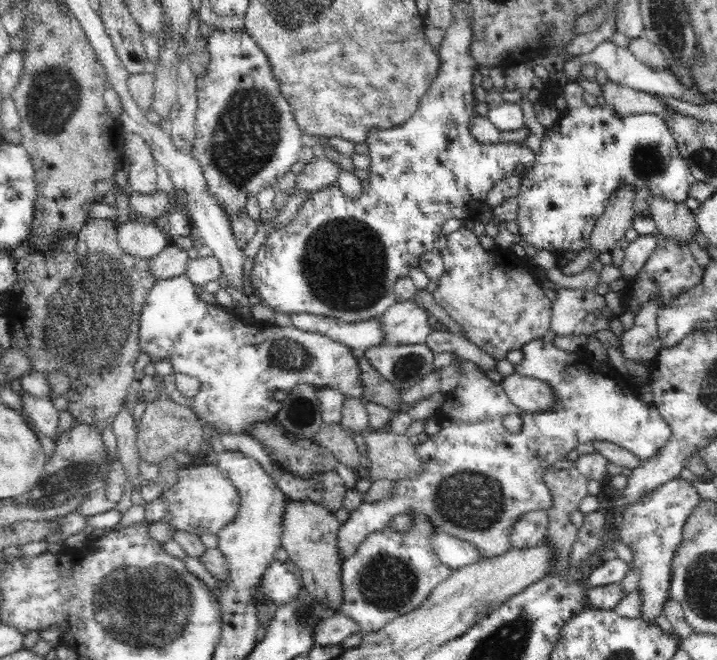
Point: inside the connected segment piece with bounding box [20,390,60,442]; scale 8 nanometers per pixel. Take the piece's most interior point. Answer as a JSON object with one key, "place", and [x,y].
{"place":[40,411]}

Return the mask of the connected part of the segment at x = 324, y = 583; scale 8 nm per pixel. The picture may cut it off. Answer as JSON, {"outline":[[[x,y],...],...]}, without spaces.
{"outline":[[[287,500],[286,514],[283,516],[281,546],[289,554],[289,560],[301,570],[303,588],[309,598],[324,606],[331,614],[339,614],[344,604],[344,588],[341,581],[342,560],[339,558],[338,532],[340,521],[328,508],[310,502]]]}

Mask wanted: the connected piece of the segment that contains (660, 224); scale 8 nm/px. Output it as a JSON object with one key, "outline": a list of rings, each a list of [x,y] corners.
{"outline":[[[652,198],[649,214],[655,220],[660,235],[686,245],[690,240],[695,240],[694,235],[699,224],[697,216],[686,203],[672,203],[662,198]]]}

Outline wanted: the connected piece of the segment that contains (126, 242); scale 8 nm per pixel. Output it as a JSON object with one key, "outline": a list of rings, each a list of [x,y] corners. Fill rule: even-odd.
{"outline":[[[129,221],[117,226],[118,246],[129,256],[148,260],[156,257],[167,246],[166,238],[155,223],[148,221]]]}

